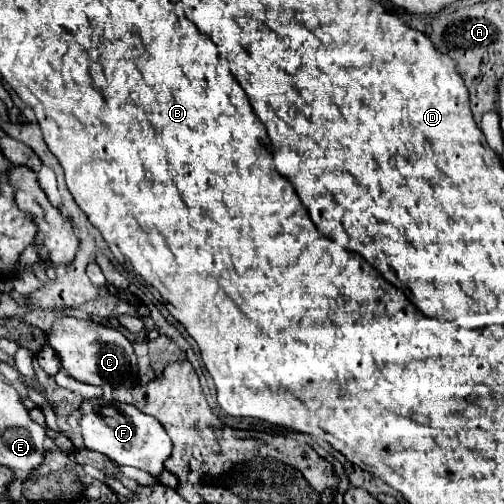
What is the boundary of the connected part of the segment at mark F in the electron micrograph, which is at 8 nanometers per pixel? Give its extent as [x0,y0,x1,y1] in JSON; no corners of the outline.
[80,399,172,475]

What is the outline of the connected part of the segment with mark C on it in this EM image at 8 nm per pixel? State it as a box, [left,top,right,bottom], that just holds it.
[46,317,138,385]

